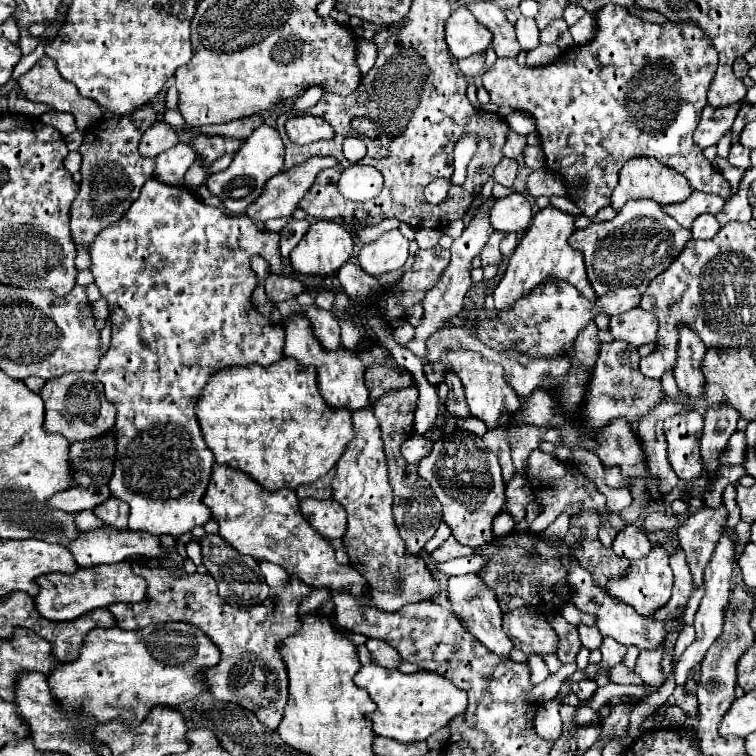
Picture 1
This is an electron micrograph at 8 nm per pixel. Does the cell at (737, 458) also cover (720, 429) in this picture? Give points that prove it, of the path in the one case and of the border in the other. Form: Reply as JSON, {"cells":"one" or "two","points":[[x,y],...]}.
{"cells":"two","points":[[721,463],[719,458],[722,452],[724,452],[727,443],[729,442],[729,437],[731,437],[731,435],[735,433],[735,431],[737,430]]}

